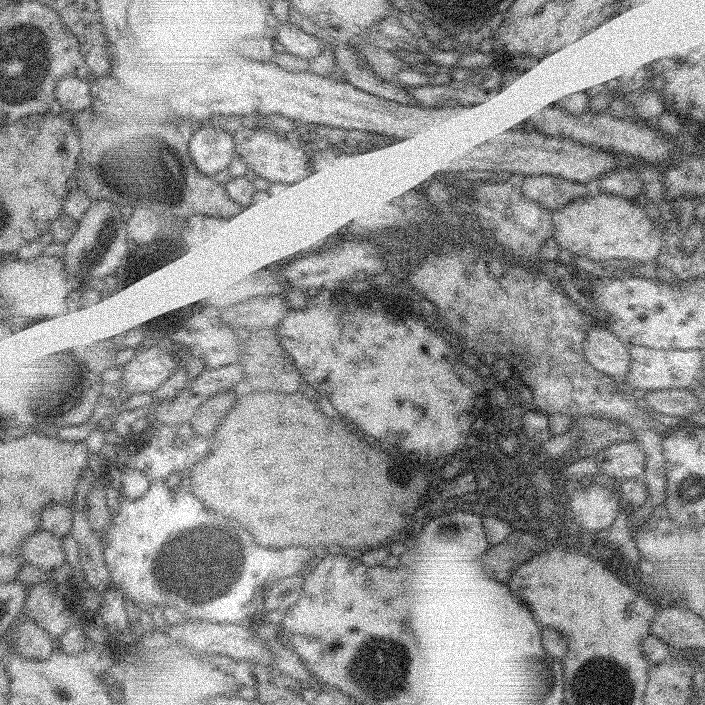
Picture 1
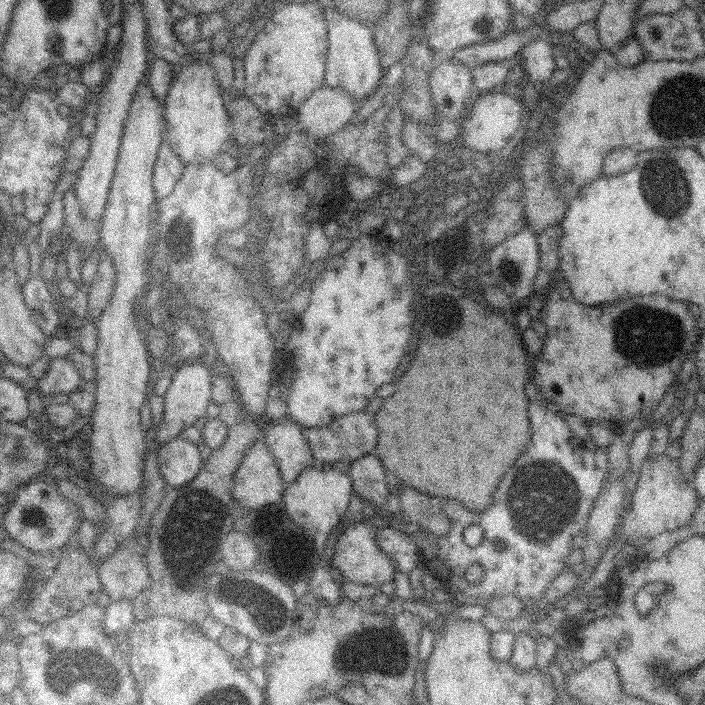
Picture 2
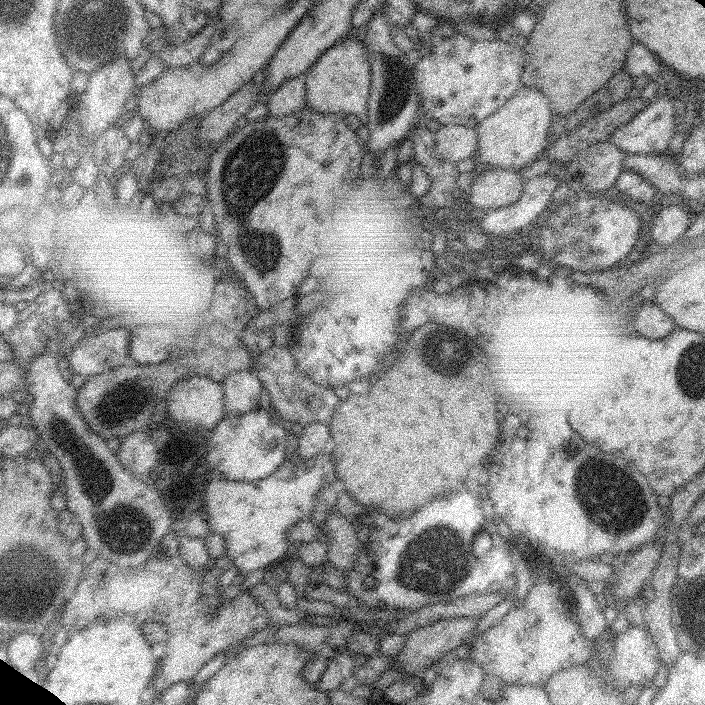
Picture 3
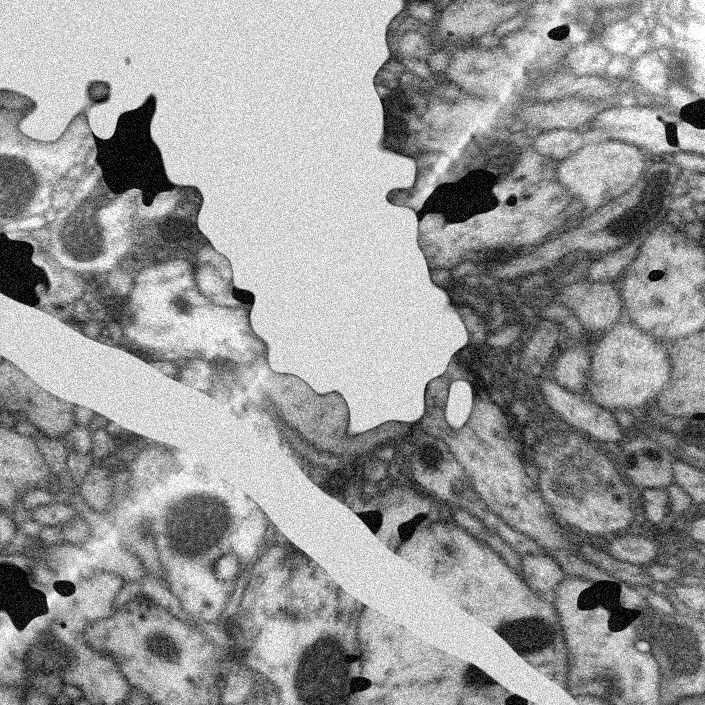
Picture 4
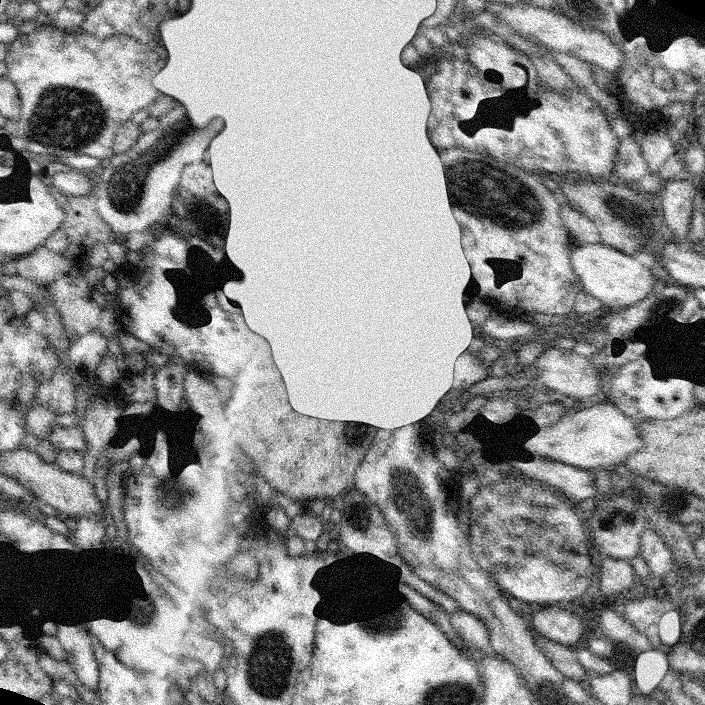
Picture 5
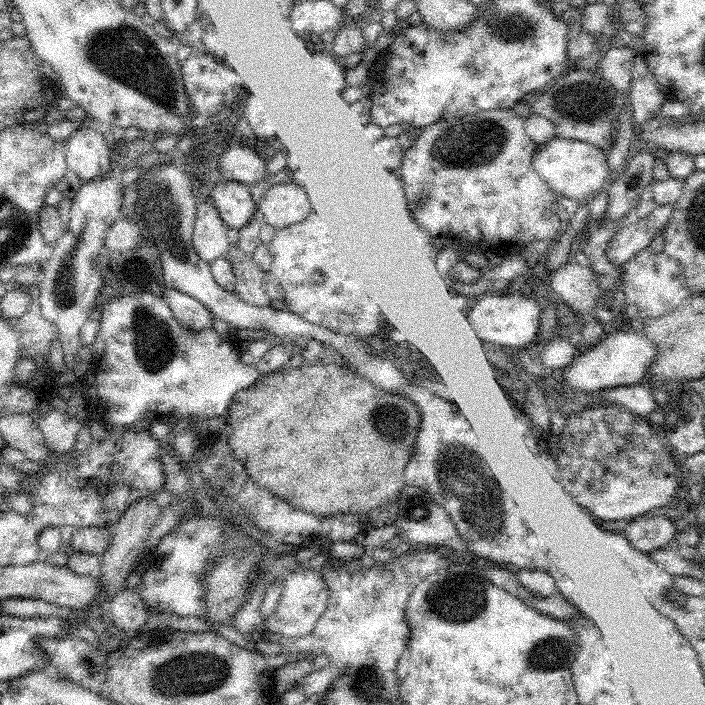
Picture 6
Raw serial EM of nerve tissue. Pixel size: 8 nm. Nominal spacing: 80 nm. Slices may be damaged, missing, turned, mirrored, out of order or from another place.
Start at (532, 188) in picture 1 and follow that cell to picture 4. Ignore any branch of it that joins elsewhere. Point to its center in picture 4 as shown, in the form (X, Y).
(559, 144)

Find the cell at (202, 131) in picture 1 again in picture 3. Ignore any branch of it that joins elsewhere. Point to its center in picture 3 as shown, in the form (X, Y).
(151, 342)

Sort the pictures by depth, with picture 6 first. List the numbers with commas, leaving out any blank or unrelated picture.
6, 5, 4, 3, 2, 1

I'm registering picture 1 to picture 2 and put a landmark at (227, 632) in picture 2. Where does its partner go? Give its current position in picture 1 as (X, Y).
(72, 214)

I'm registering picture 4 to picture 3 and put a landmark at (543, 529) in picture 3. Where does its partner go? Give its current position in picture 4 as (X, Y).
(262, 626)

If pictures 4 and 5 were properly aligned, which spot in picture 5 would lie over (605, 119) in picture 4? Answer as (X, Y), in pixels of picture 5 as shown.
(632, 234)

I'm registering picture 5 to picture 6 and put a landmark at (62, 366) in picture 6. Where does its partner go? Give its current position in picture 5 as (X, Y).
(100, 255)

